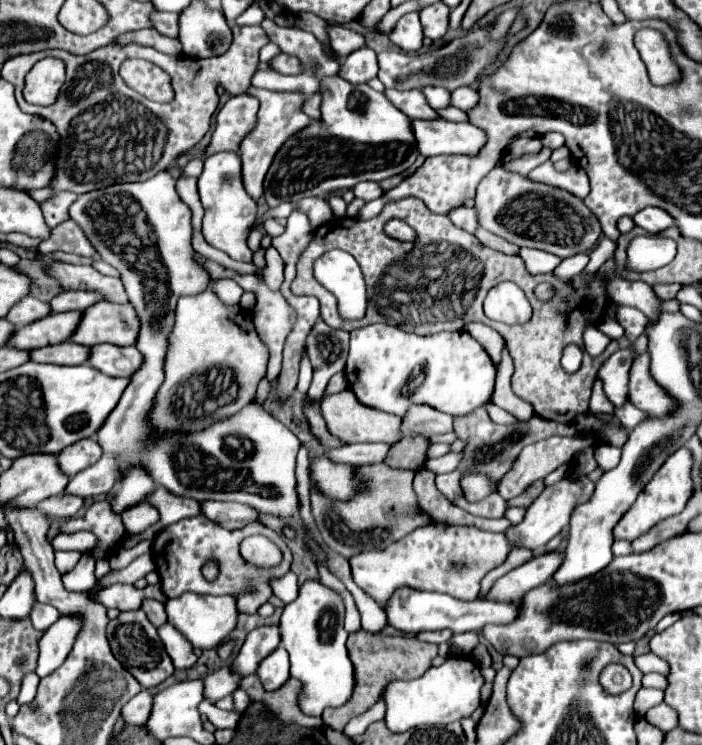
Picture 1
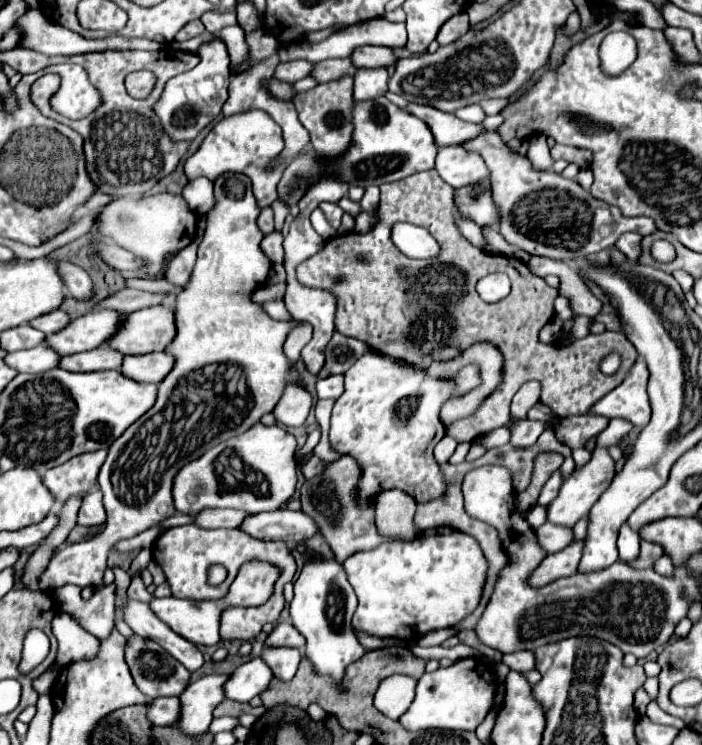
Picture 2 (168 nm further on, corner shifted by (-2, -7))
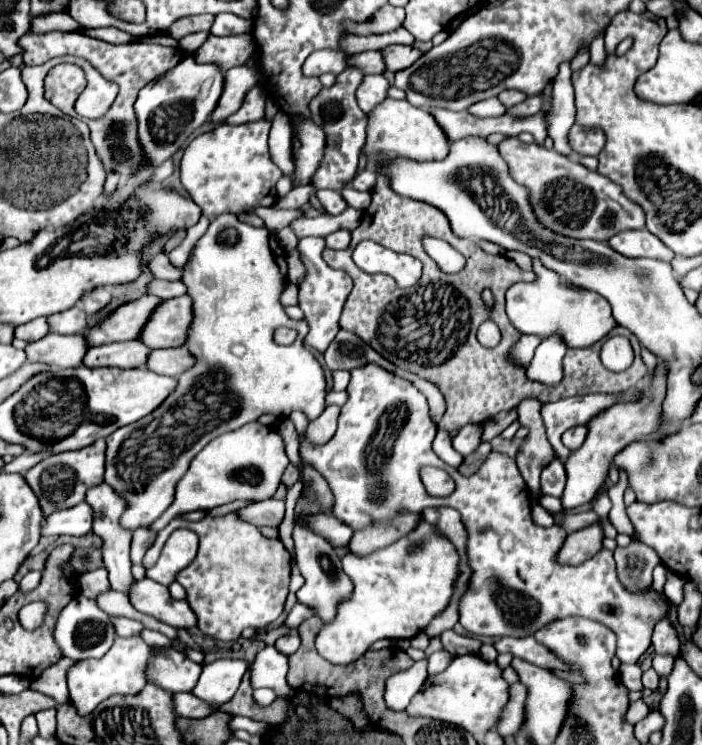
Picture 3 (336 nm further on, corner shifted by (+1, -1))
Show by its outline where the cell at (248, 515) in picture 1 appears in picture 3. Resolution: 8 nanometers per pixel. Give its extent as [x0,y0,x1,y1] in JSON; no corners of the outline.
[312,513,354,547]

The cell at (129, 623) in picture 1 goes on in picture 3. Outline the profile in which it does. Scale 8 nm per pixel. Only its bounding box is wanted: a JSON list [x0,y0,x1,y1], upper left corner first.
[146,647,202,693]

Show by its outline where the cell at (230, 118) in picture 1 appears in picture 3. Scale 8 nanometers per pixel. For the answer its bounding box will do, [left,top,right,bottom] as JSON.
[180,119,282,217]

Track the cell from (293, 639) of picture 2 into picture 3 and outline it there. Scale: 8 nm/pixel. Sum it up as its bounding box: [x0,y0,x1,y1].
[286,603,316,627]

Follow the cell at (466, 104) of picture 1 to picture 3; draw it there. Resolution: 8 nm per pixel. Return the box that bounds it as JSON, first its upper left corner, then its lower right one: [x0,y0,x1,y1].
[498,89,526,107]

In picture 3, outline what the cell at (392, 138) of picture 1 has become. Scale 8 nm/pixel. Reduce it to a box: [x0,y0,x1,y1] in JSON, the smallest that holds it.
[364,97,450,167]

